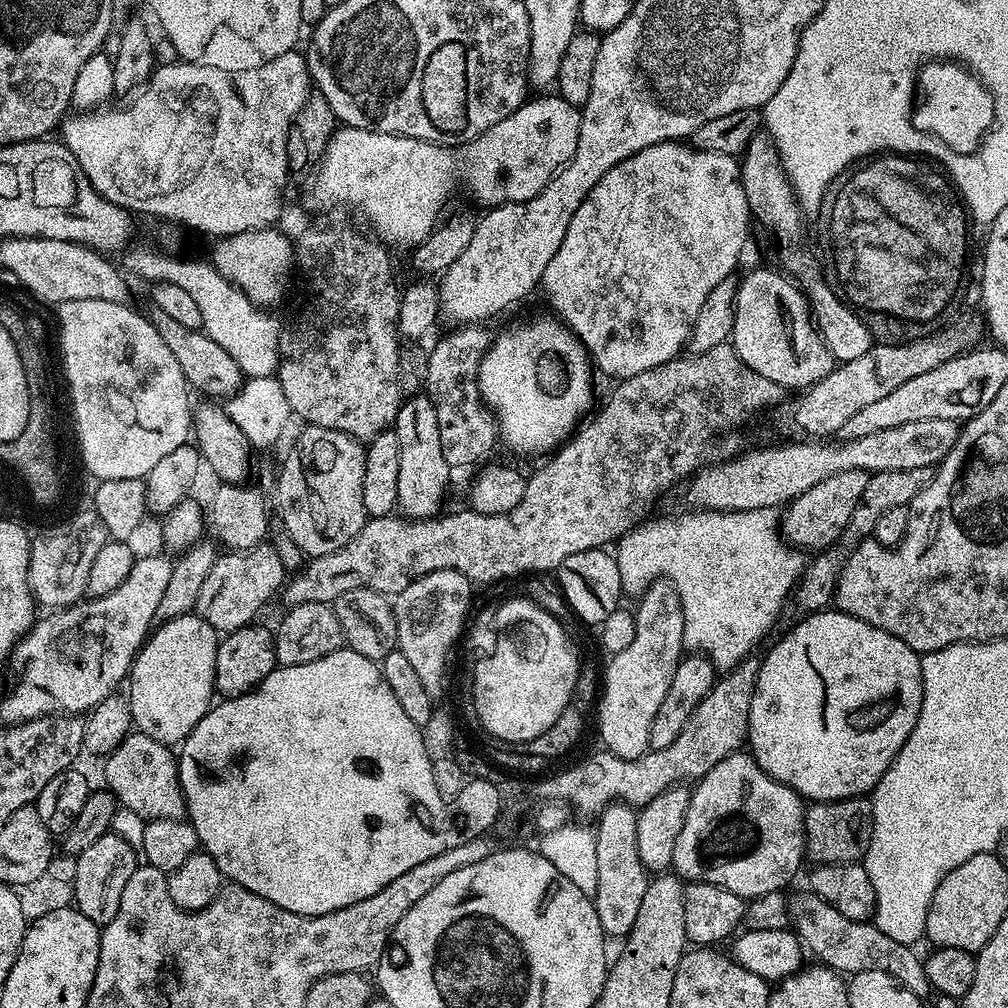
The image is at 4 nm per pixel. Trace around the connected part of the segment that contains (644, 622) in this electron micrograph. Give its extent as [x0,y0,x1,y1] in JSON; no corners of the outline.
[600,580,684,760]

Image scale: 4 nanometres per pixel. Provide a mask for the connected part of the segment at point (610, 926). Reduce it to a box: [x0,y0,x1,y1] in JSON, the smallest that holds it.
[594,802,650,938]

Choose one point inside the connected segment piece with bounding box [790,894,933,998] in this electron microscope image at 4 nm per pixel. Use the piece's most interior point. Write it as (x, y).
(846, 945)

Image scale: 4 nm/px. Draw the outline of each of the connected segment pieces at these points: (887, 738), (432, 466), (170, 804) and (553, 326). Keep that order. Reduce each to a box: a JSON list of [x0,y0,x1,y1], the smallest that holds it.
[[747,610,924,802],[394,394,450,520],[105,730,187,822],[476,316,594,456]]

